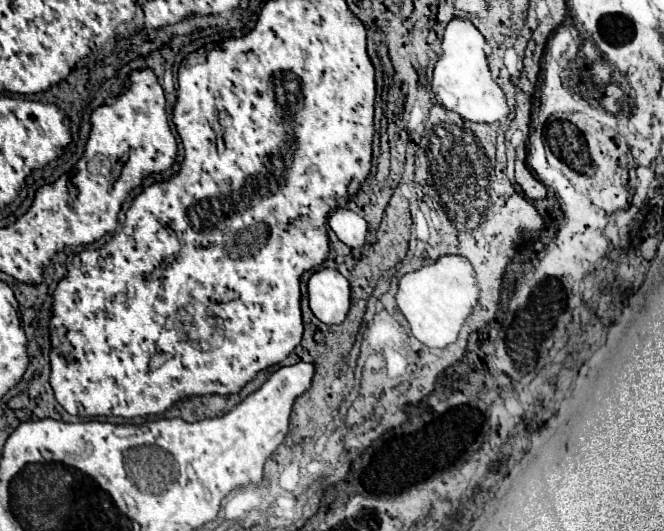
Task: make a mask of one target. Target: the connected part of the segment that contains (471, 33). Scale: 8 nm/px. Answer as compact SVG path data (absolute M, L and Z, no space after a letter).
M452 20L446 26L442 50L444 56L438 60L432 78L432 92L438 104L470 122L500 122L508 118L510 110L506 96L502 88L492 80L486 60L484 36L474 28L474 24L470 20Z

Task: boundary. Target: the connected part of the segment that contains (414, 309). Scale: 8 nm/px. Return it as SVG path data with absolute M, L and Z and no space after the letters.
M442 256L436 264L424 266L416 272L402 276L400 284L398 284L398 294L396 294L396 304L398 304L400 312L404 314L404 318L408 320L412 334L430 348L444 348L458 338L460 326L466 320L466 316L472 312L472 308L476 306L476 300L478 300L478 284L474 278L474 270L472 270L470 262L462 256Z

